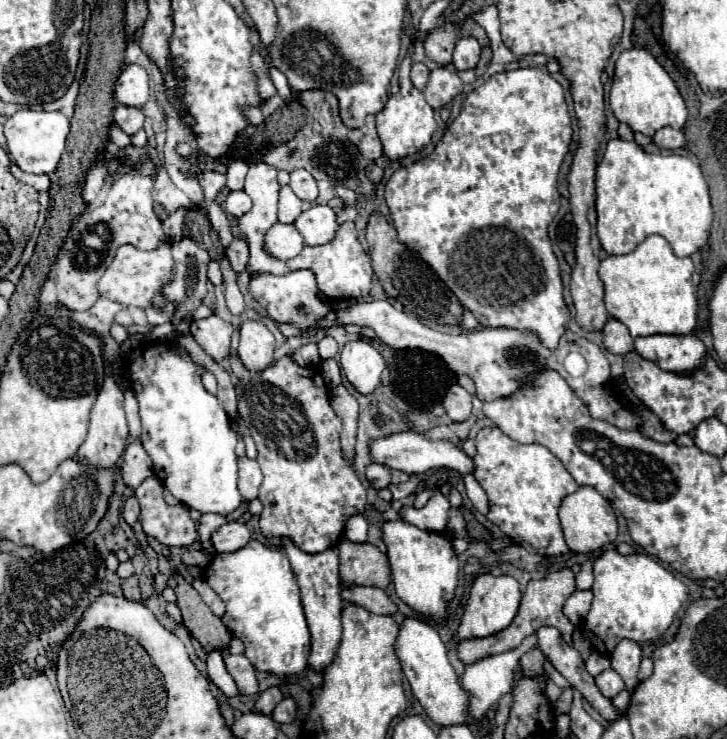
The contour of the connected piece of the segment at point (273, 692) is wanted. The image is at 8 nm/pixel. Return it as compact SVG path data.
M269 688L265 692L261 692L259 700L255 702L255 712L259 714L265 714L265 716L271 716L273 714L273 708L281 702L283 694L279 692L279 688Z

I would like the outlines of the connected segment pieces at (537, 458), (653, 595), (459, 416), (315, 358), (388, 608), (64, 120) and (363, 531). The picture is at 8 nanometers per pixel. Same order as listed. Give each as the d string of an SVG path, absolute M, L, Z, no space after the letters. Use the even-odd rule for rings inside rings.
M483 428L477 434L475 464L475 478L489 496L489 520L493 524L529 552L541 556L569 552L561 532L559 506L565 496L577 492L579 484L545 446L517 444L499 428Z
M605 550L593 562L593 574L593 602L583 632L601 654L613 652L623 638L639 644L659 638L689 598L687 586L647 554L621 556L617 550Z
M455 384L445 394L443 406L447 410L447 416L453 422L463 422L463 420L469 418L469 412L471 412L471 396L469 396L469 392L465 388L461 388L461 386Z
M309 342L309 344L305 344L305 346L301 346L301 348L297 348L297 350L293 350L293 352L289 352L289 356L299 364L299 366L305 366L305 368L309 368L311 364L313 364L313 368L321 362L319 360L319 354L317 354L317 344L315 342Z
M355 586L355 588L343 588L341 594L345 600L367 608L373 614L385 614L393 616L397 612L397 604L385 594L381 588L371 588L371 586Z
M17 110L3 124L3 134L7 140L7 152L11 162L15 162L23 172L29 174L51 174L55 172L61 150L65 148L65 138L69 134L69 118L61 112Z
M353 516L345 526L345 538L349 542L367 542L367 520L365 516Z

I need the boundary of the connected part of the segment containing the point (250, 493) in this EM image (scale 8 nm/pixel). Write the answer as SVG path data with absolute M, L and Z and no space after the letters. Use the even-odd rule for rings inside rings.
M247 456L239 458L239 492L241 492L243 500L251 502L257 498L261 480L263 480L263 476L261 476L257 460L251 460Z

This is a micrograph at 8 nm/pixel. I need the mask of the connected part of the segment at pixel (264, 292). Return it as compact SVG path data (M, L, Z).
M291 272L289 276L257 276L251 278L249 290L253 298L269 312L269 316L283 324L299 324L301 330L309 330L317 324L317 314L329 314L329 304L319 294L313 272Z

